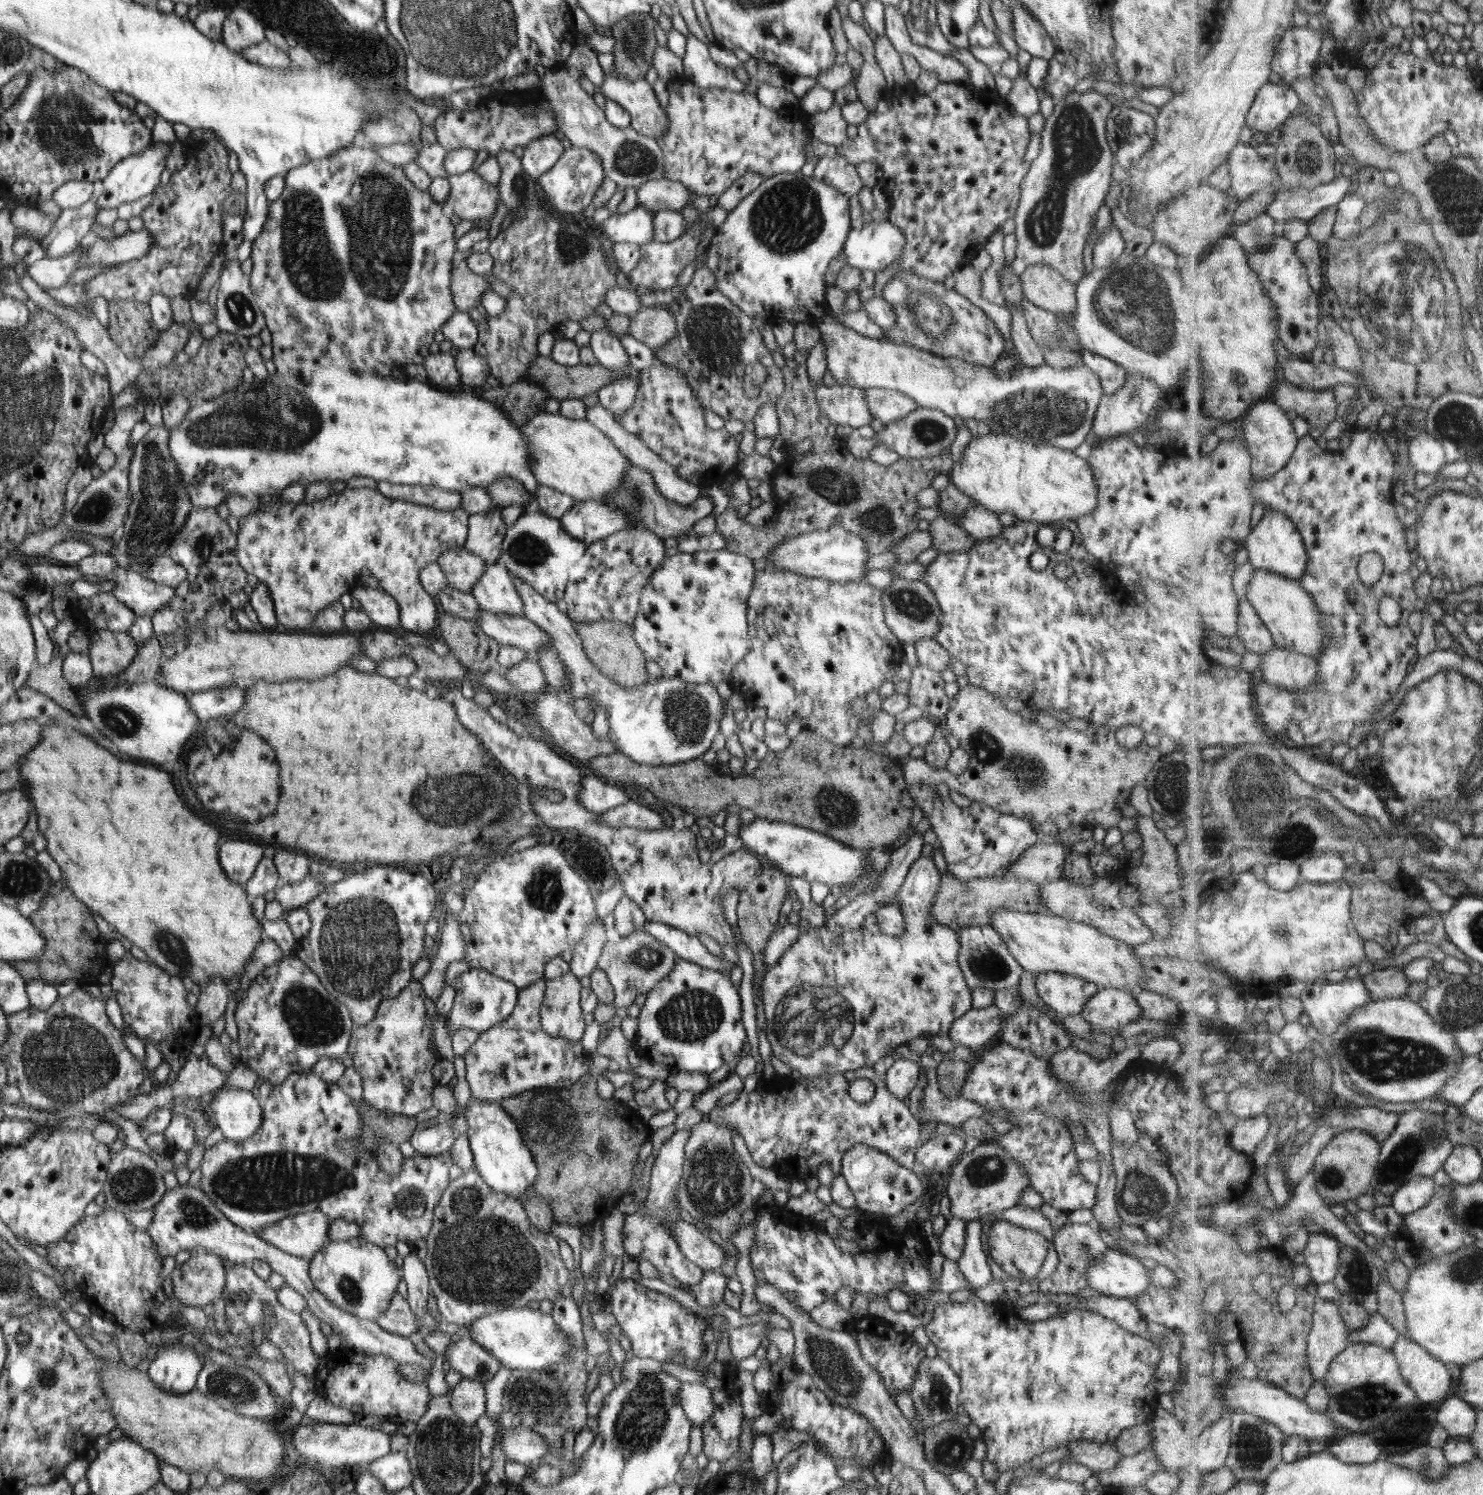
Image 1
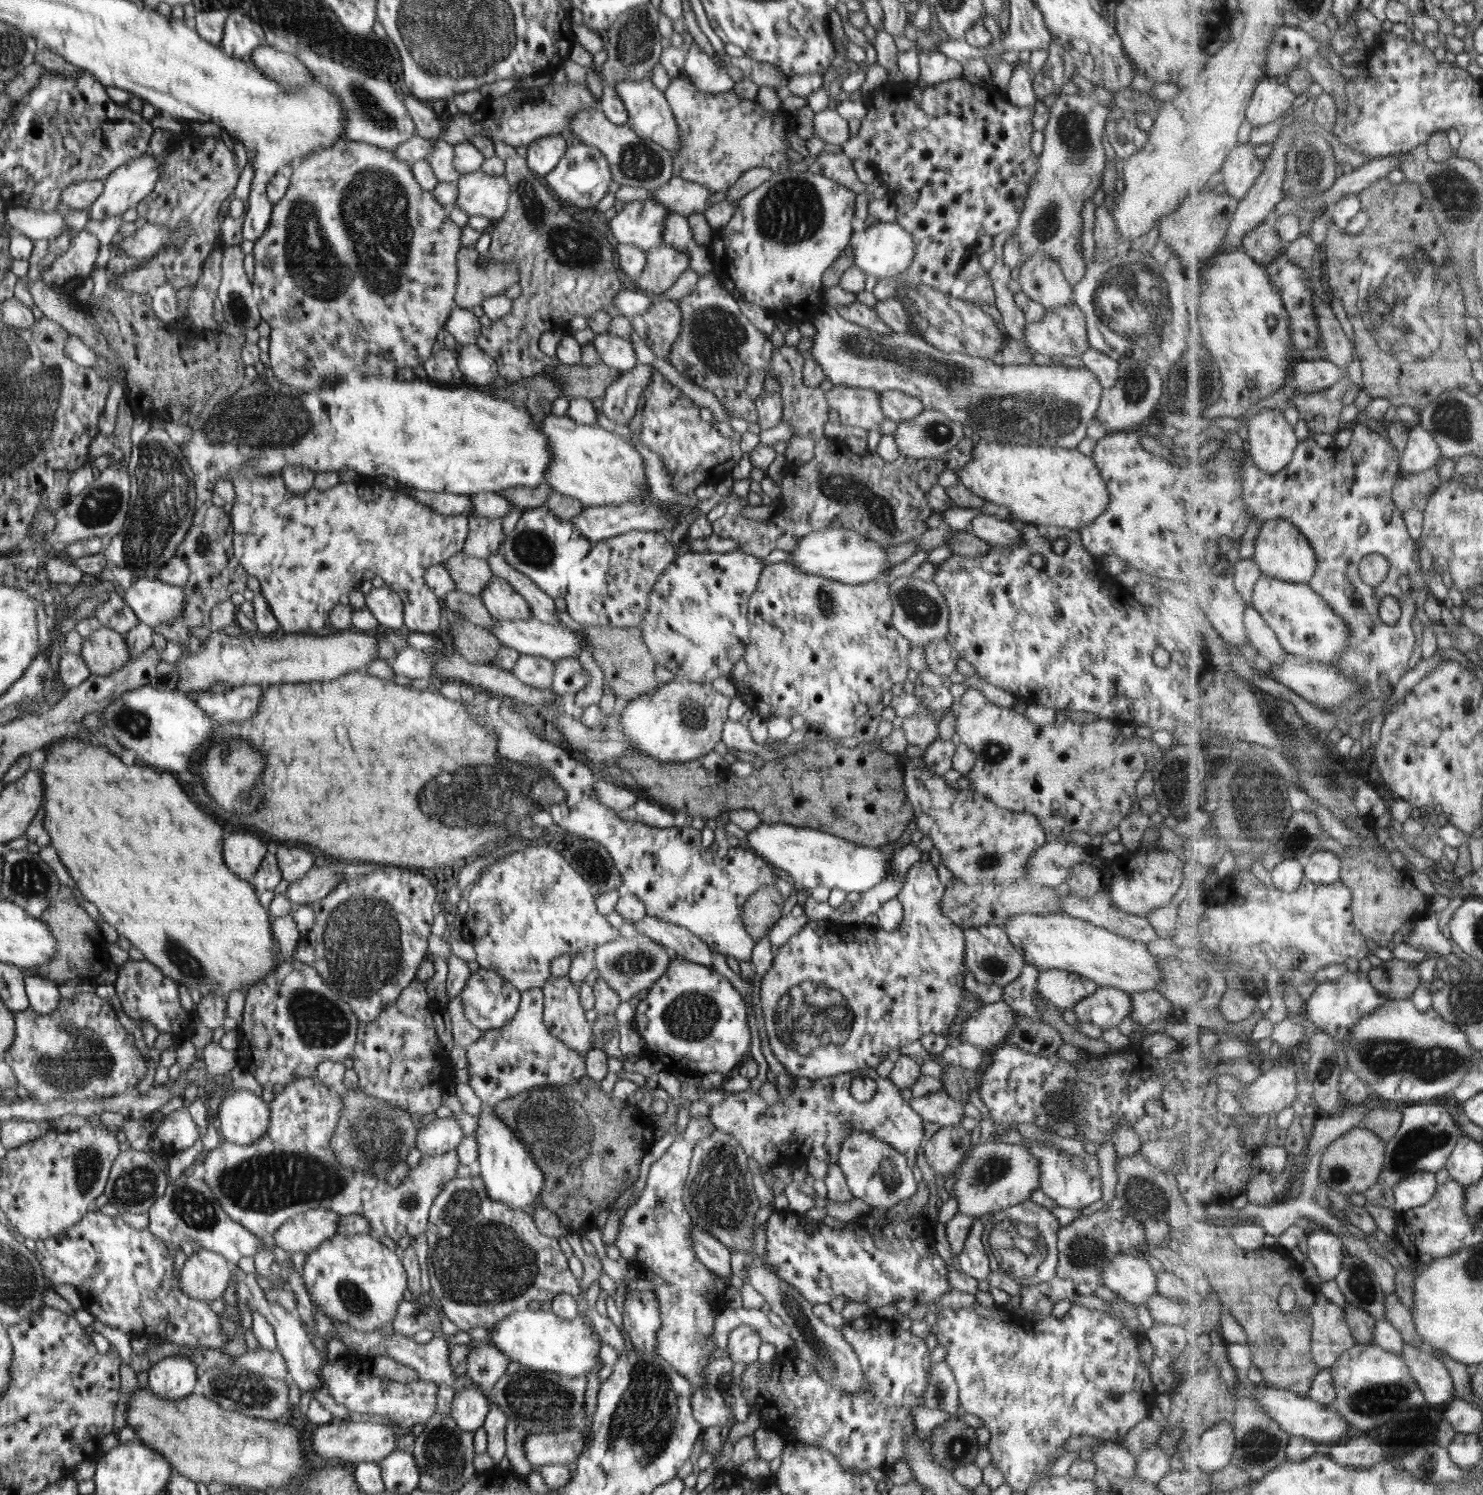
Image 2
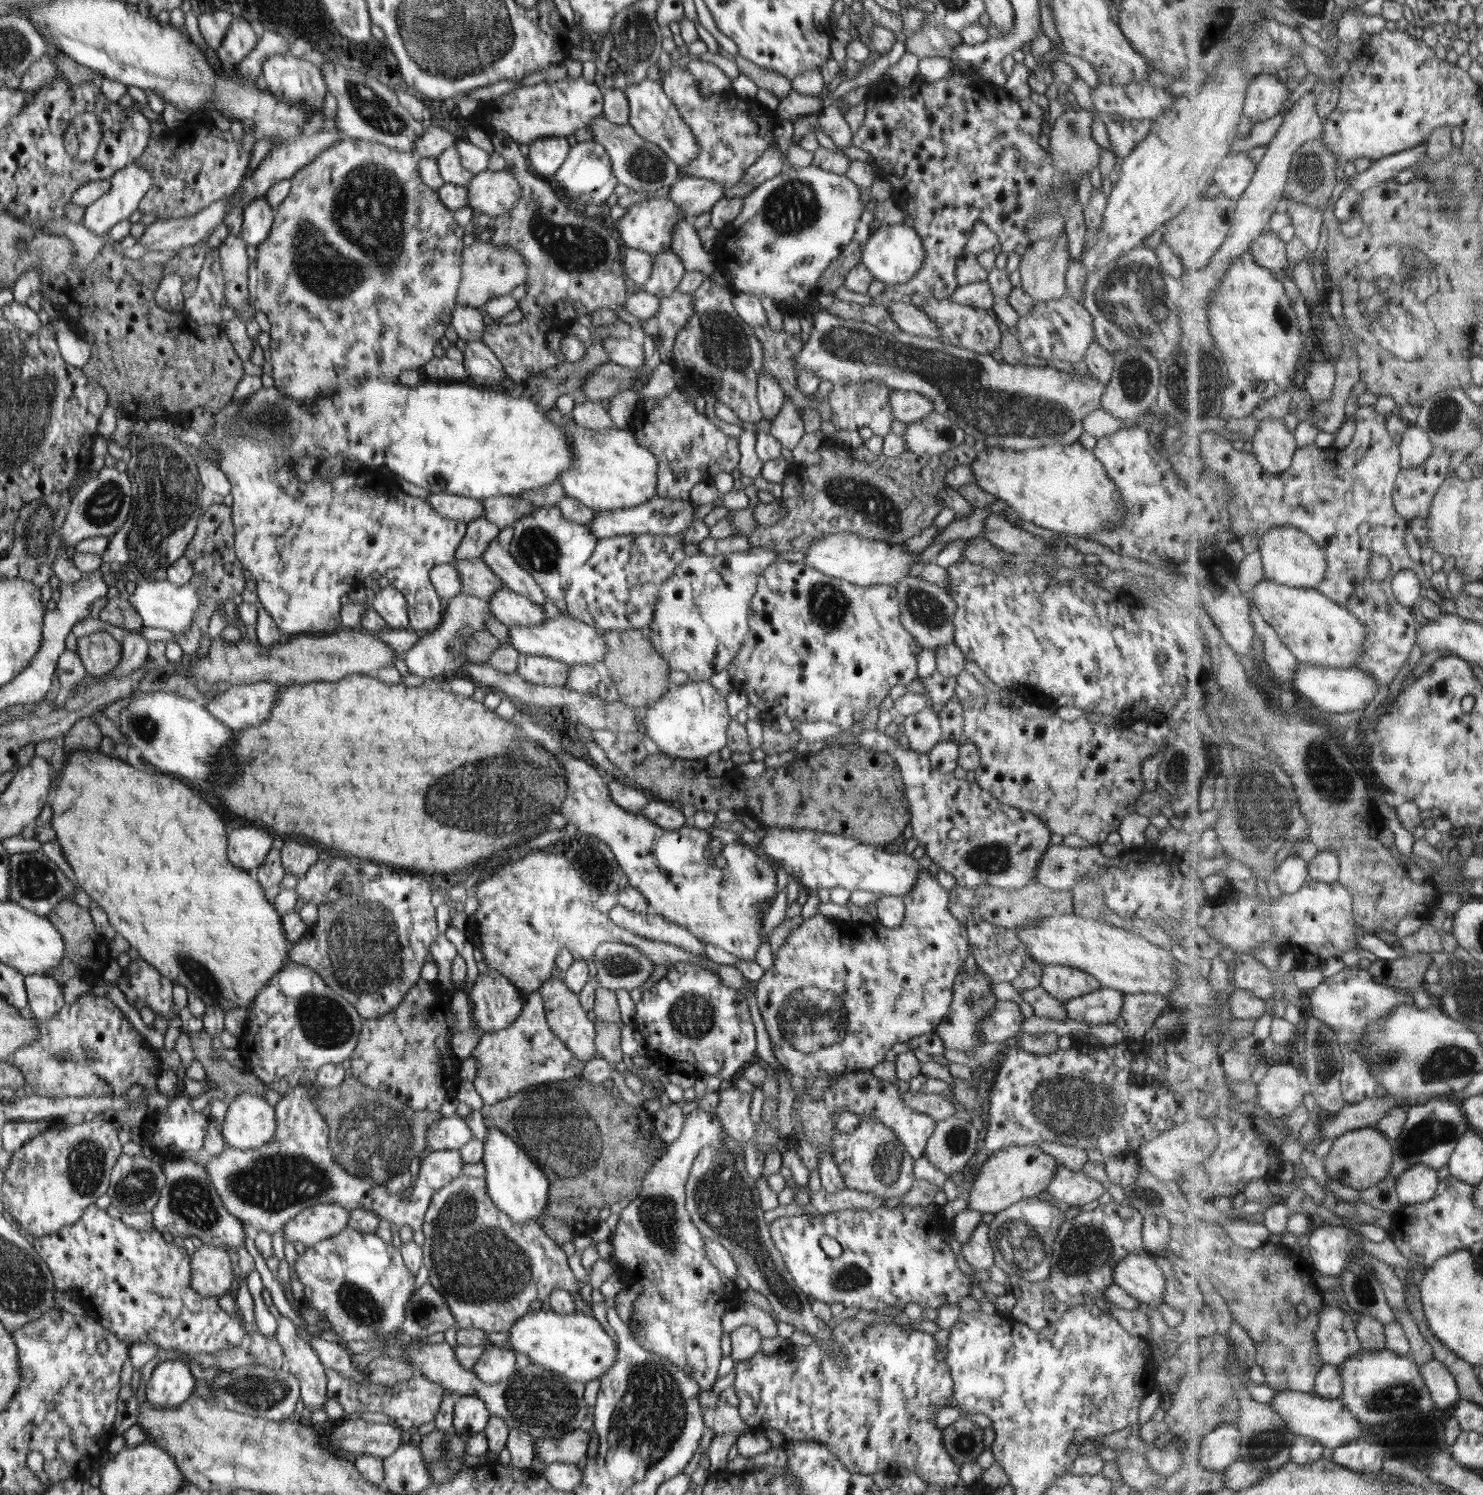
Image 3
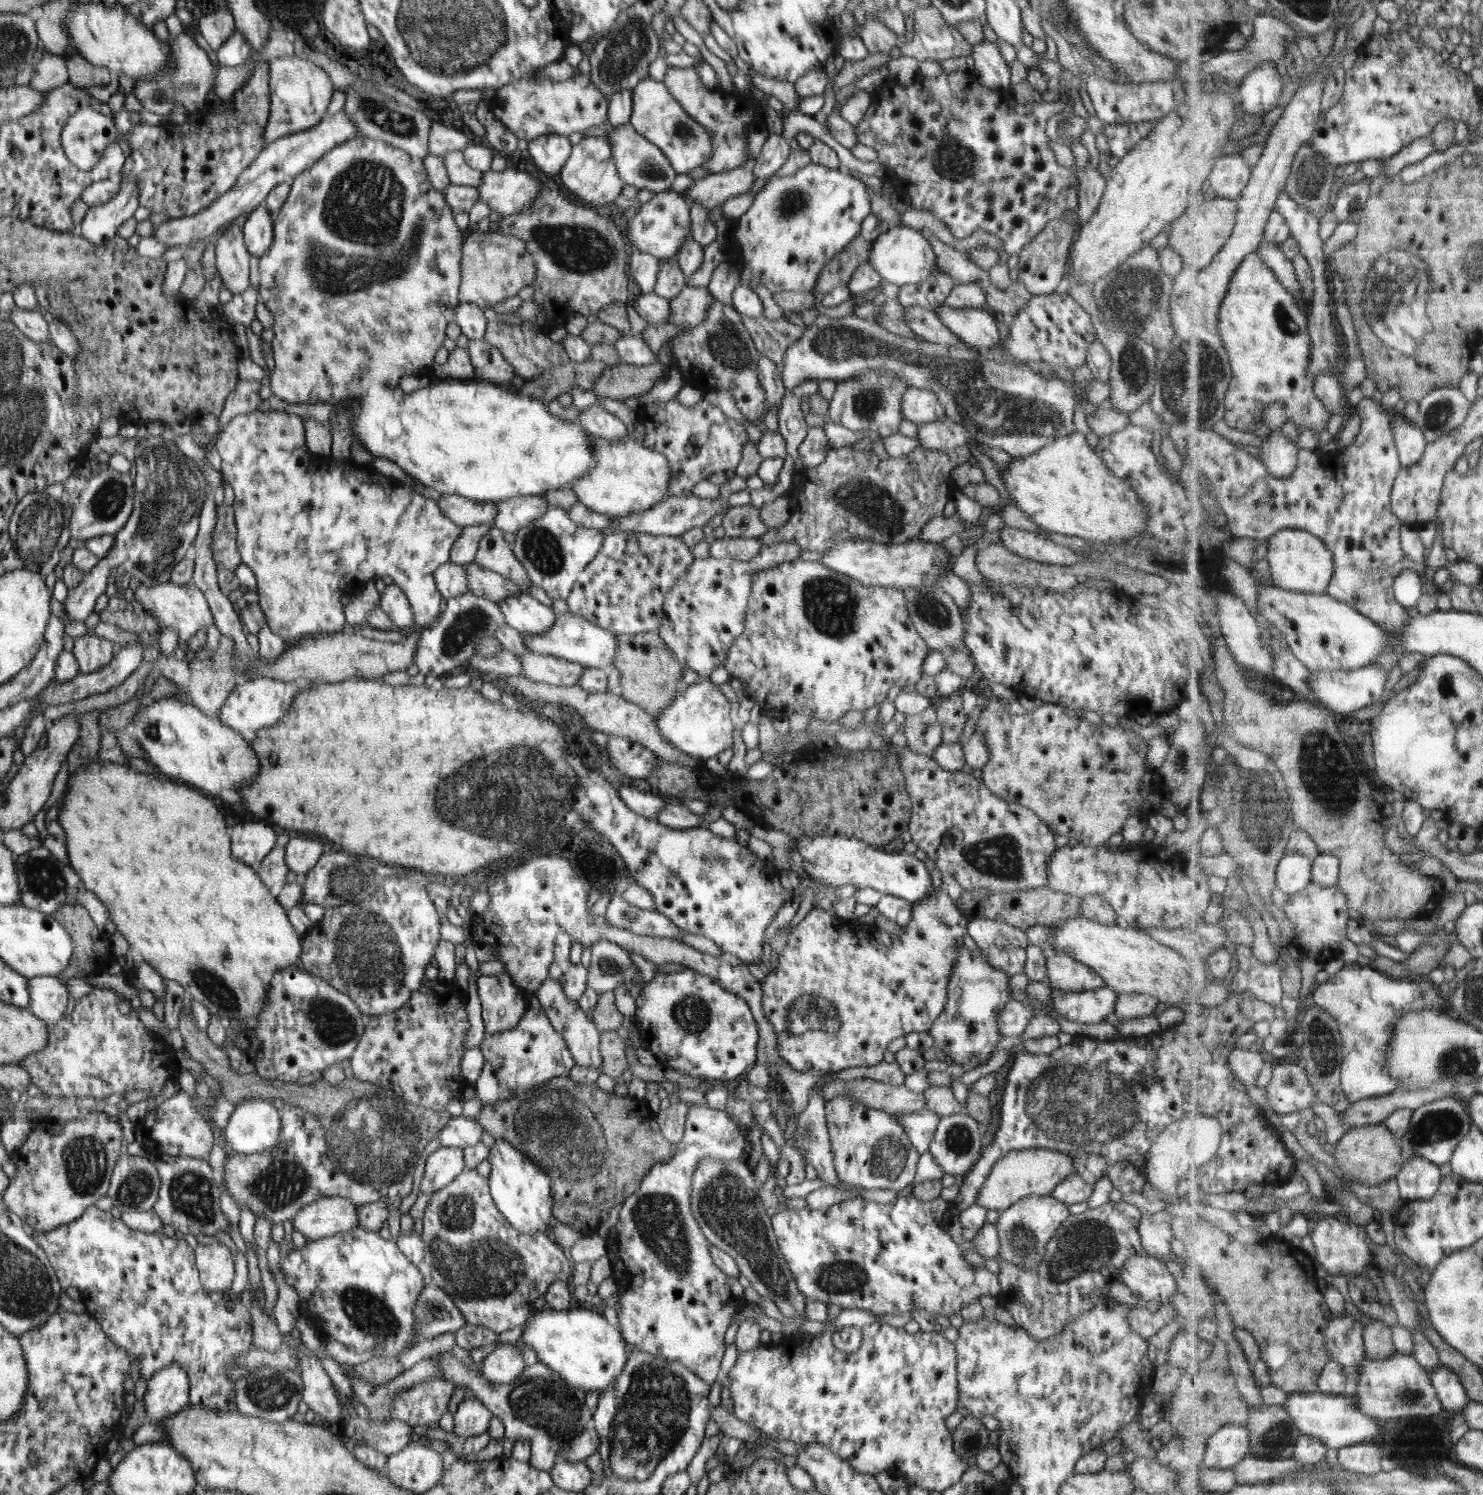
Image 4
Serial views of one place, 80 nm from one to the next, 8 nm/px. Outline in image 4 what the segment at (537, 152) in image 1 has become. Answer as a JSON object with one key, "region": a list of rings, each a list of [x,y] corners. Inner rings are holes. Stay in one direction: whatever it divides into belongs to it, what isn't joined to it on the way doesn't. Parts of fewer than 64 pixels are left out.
{"region":[[[554,133],[537,136],[528,143],[532,160],[546,175],[560,173],[570,157],[571,148],[568,137]]]}

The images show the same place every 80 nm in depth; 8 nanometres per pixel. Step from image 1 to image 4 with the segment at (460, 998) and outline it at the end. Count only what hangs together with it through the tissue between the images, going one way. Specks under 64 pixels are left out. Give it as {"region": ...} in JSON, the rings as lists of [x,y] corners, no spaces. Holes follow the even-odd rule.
{"region":[[[505,973],[482,975],[477,979],[486,1036],[518,1026],[529,1005],[531,993],[517,987]]]}

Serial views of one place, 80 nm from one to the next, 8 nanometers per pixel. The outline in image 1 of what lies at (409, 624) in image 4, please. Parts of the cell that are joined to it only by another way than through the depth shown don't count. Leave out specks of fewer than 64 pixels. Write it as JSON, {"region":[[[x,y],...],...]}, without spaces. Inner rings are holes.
{"region":[[[356,585],[351,592],[359,600],[364,611],[378,629],[400,627],[400,609],[396,599],[382,587],[372,588]]]}

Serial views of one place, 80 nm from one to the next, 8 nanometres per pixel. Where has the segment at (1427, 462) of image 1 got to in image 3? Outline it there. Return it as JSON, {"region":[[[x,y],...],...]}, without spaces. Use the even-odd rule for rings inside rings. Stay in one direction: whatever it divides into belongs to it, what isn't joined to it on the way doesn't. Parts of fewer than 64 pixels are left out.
{"region":[[[1408,424],[1402,442],[1403,463],[1405,468],[1422,466],[1438,448],[1427,430],[1418,424]]]}

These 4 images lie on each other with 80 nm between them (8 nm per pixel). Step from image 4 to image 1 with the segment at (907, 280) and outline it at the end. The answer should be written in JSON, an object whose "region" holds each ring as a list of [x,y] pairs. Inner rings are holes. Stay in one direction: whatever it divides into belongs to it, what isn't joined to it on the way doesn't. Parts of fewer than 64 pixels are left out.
{"region":[[[874,220],[863,224],[860,230],[850,228],[843,252],[847,264],[860,270],[878,272],[891,266],[901,257],[906,237],[888,220]]]}

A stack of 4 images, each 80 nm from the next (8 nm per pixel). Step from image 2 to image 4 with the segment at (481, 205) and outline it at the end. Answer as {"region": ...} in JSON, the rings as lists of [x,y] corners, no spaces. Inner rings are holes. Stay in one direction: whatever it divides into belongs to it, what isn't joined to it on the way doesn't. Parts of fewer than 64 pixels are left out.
{"region":[[[507,169],[488,170],[478,184],[478,200],[487,202],[492,212],[509,217],[520,213],[536,201],[543,183],[528,172]]]}

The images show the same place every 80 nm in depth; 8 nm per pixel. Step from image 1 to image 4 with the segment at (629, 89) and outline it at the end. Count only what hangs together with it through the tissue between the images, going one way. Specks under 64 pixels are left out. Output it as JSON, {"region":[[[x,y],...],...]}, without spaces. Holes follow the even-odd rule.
{"region":[[[644,78],[632,89],[632,98],[633,111],[628,123],[636,129],[638,134],[659,148],[677,174],[688,175],[710,159],[711,134],[679,105],[662,81]]]}

